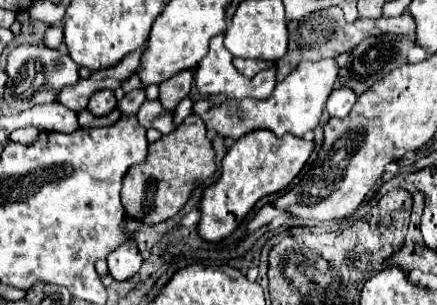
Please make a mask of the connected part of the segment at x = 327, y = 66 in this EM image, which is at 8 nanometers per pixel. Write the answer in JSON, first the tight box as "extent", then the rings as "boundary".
{"extent":[194,59,338,139],"boundary":[[[324,59],[324,61],[304,61],[296,71],[292,71],[284,81],[280,81],[272,95],[266,101],[256,99],[244,99],[240,103],[212,103],[212,99],[202,99],[194,103],[194,113],[200,115],[208,129],[214,129],[222,137],[238,139],[244,133],[250,133],[254,129],[272,129],[276,137],[282,137],[286,133],[302,137],[306,131],[312,131],[320,115],[324,111],[324,103],[330,97],[334,83],[338,79],[338,63],[336,59]]]}

